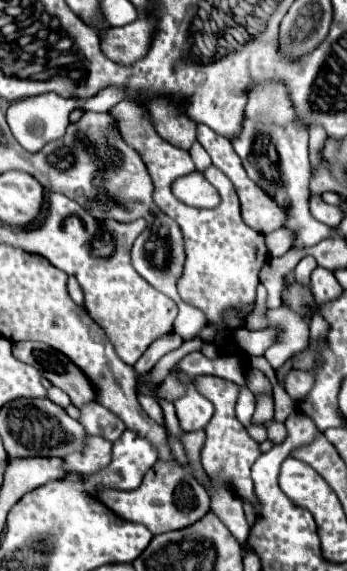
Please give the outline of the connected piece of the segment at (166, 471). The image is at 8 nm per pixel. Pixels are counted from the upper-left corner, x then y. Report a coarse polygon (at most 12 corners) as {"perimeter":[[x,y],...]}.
{"perimeter":[[158,461],[134,491],[100,499],[154,535],[184,529],[210,511],[202,483]]}

